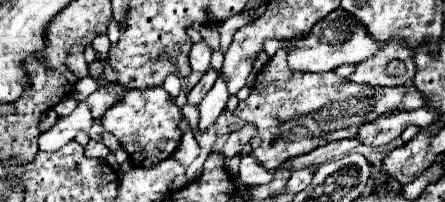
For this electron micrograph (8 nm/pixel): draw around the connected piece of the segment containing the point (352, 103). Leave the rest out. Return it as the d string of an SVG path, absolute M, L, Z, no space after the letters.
M281 48L257 74L249 98L245 102L239 102L233 114L257 128L255 136L249 142L253 154L263 168L275 170L287 158L307 154L335 140L355 138L357 130L363 124L369 124L375 116L399 110L417 110L421 106L425 106L423 94L413 86L371 88L367 84L347 82L335 72L291 72L287 66L287 50Z

